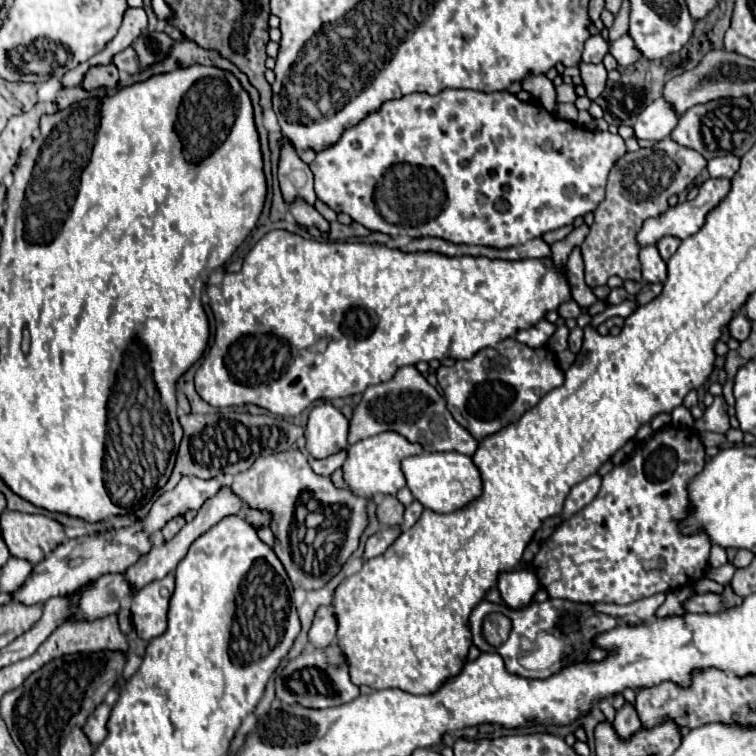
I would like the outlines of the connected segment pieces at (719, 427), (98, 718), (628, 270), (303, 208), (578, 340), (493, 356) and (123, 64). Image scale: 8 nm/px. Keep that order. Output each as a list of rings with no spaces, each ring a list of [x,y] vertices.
[[[723,396],[715,398],[715,402],[705,410],[703,418],[697,420],[695,426],[701,432],[719,432],[719,434],[725,434],[731,428],[729,416],[727,416],[727,404],[725,404]]]
[[[101,704],[101,706],[97,706],[97,708],[93,710],[93,714],[89,716],[89,720],[85,722],[83,732],[85,732],[87,740],[89,740],[93,746],[99,746],[101,740],[107,736],[105,724],[107,724],[107,720],[109,720],[109,714],[111,714],[111,706]]]
[[[665,138],[657,142],[653,148],[641,148],[637,152],[627,152],[617,164],[613,166],[607,178],[607,196],[595,210],[595,222],[589,228],[587,238],[581,244],[581,254],[585,262],[585,282],[595,286],[605,286],[609,276],[619,276],[623,280],[641,280],[641,266],[639,266],[639,246],[637,246],[637,232],[641,224],[651,218],[663,214],[669,204],[669,196],[681,194],[707,166],[707,160],[685,146]]]
[[[297,200],[295,204],[289,206],[289,212],[297,218],[297,222],[305,228],[319,228],[321,232],[329,234],[329,222],[309,204],[305,204],[303,200]]]
[[[578,326],[572,329],[570,331],[568,342],[569,350],[576,355],[579,354],[583,344],[583,329],[579,328]]]
[[[515,338],[501,340],[493,348],[483,348],[469,360],[457,360],[451,368],[439,368],[437,370],[437,382],[445,392],[447,408],[453,414],[453,418],[471,432],[475,440],[483,440],[485,436],[505,428],[507,424],[515,422],[525,414],[529,408],[533,408],[547,392],[563,384],[563,372],[557,366],[555,354],[549,352],[547,348],[529,348]]]
[[[125,48],[123,52],[115,54],[113,56],[113,64],[121,72],[127,72],[127,74],[135,74],[139,70],[139,62],[137,62],[137,56],[135,56],[135,50],[133,48]]]

